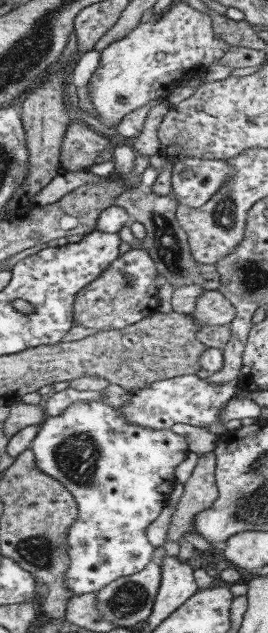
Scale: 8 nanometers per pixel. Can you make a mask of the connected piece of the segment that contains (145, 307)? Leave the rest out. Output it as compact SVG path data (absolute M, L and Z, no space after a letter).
M132 249L125 252L115 261L112 261L103 270L103 273L100 273L100 276L95 278L95 281L92 281L85 288L77 292L72 309L73 324L82 325L89 329L92 327L95 327L95 329L123 329L157 313L159 307L159 296L157 296L159 287L156 286L155 278L158 275L155 262L147 250Z

